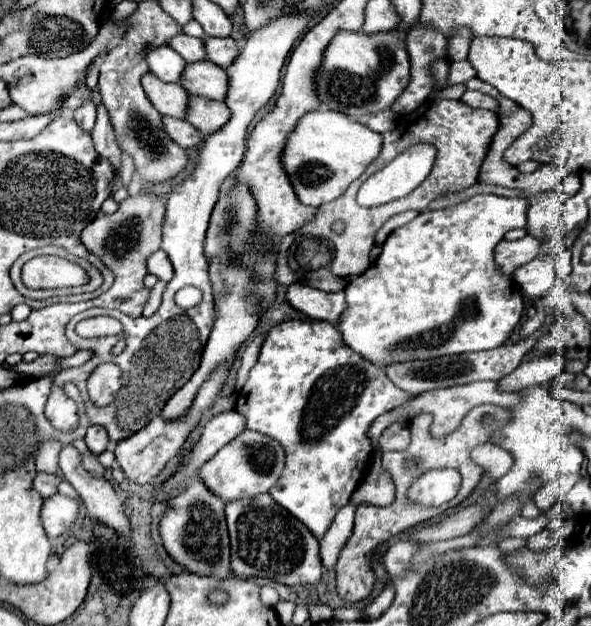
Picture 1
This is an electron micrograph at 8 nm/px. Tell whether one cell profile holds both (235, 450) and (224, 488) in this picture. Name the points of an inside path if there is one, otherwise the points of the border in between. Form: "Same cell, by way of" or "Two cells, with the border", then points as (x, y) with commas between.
Same cell, by way of (230, 469)

